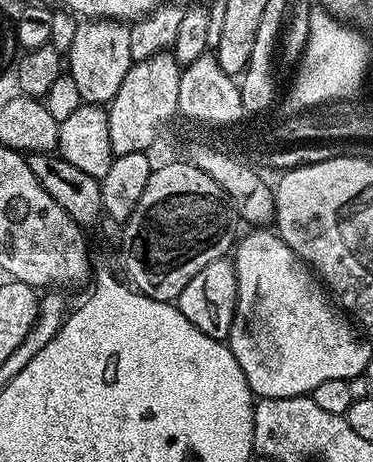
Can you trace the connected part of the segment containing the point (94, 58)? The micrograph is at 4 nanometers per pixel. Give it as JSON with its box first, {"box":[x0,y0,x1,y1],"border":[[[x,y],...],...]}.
{"box":[68,19,131,105],"border":[[[86,19],[79,22],[76,37],[68,52],[68,74],[76,83],[83,104],[109,105],[116,97],[124,73],[128,73],[131,42],[130,28],[117,19]]]}

